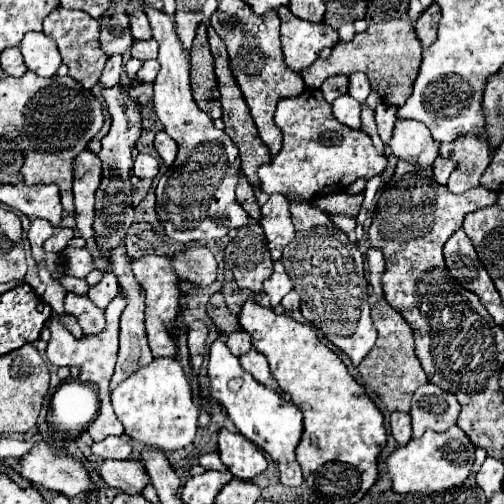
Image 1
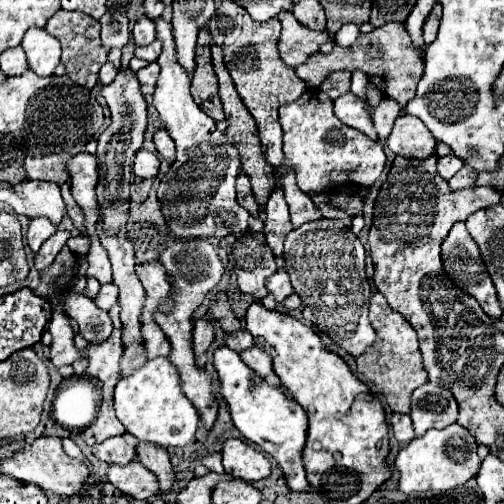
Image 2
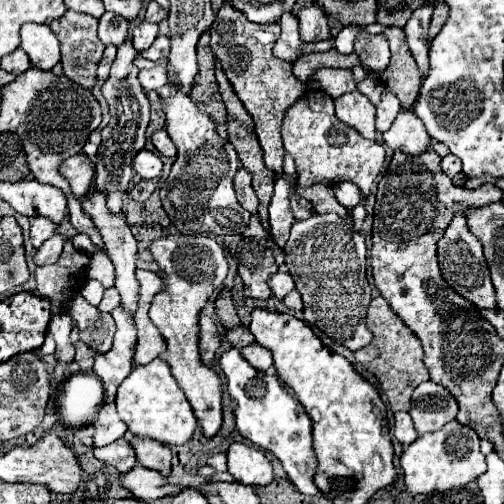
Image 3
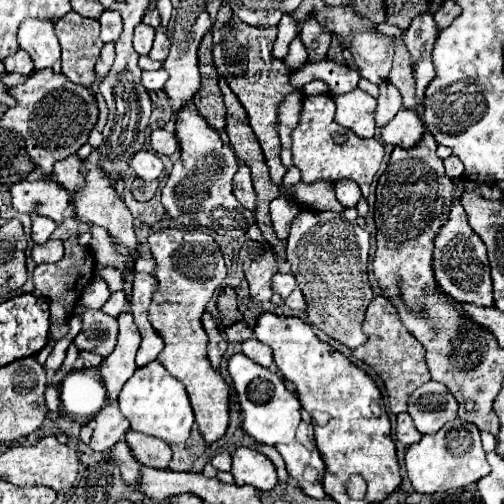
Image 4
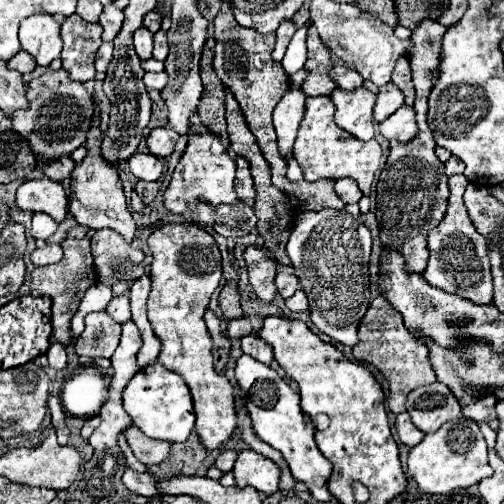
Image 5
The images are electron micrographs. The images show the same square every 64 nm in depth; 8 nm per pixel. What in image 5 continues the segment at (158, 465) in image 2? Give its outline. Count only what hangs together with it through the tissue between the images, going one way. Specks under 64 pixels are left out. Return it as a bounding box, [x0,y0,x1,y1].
[124,426,170,464]

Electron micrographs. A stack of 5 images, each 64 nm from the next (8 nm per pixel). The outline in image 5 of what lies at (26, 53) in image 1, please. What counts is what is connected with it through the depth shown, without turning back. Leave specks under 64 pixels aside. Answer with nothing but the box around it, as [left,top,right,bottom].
[20,12,62,66]

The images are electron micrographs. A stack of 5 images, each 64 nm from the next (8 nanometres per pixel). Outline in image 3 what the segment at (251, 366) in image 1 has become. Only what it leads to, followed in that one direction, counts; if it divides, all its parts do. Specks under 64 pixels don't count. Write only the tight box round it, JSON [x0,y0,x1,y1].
[242,342,272,370]

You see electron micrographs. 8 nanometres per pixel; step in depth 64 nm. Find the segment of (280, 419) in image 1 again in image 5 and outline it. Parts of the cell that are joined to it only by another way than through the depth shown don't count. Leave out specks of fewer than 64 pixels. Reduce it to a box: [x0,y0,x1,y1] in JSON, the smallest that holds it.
[236,354,332,502]

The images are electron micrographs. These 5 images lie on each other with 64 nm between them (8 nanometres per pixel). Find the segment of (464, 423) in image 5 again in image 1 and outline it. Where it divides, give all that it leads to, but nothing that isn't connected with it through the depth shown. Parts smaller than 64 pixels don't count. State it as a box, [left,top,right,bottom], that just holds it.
[388,428,476,494]

